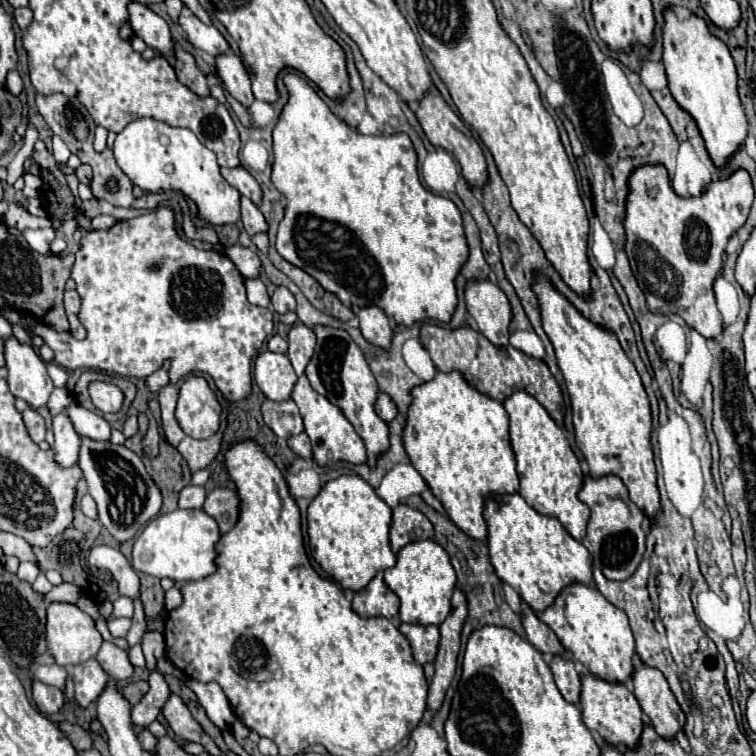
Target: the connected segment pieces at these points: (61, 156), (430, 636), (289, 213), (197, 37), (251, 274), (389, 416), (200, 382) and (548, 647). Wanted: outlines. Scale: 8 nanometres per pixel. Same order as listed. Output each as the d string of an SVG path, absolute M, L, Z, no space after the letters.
M52 136L52 154L54 154L54 158L56 158L56 162L60 162L60 164L66 164L68 162L68 156L70 156L70 150L68 150L68 146L64 144L64 140L60 138L60 136Z
M400 624L400 632L408 638L412 646L414 660L418 664L434 662L440 642L440 632L436 626L420 626L420 624Z
M286 74L284 84L290 96L272 132L272 182L286 198L286 214L276 236L278 254L314 276L324 290L334 292L350 308L380 306L402 326L428 318L450 322L458 302L454 278L468 260L468 244L456 204L420 184L410 138L404 132L390 136L360 134L332 114L302 76Z
M182 10L182 14L178 16L178 24L182 26L182 30L188 34L188 42L198 48L204 50L212 56L218 56L222 52L228 52L228 42L224 40L224 36L216 30L216 26L206 26L202 24L192 12Z
M234 244L234 246L230 246L226 250L226 254L238 266L242 276L246 276L246 278L260 278L260 258L250 248Z
M380 394L380 396L376 398L374 410L376 410L376 414L378 414L384 422L394 420L394 416L396 416L396 404L394 404L394 402L390 400L390 396L386 396L386 394Z
M190 376L178 394L176 420L178 426L192 438L210 438L220 424L220 404L206 380Z
M522 600L522 626L526 630L526 638L540 650L540 652L548 652L548 654L562 654L564 648L558 642L558 638L554 636L554 632L542 624L542 620L538 620L538 616L534 614L534 610Z

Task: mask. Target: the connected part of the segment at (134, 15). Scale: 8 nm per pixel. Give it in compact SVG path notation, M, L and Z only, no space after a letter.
M130 2L128 12L130 12L130 26L134 34L142 38L148 48L162 54L164 58L174 54L174 42L172 42L170 28L158 14L154 14L144 4L138 4L138 2Z

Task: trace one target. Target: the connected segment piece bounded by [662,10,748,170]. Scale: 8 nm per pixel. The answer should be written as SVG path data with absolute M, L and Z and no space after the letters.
M666 10L664 18L662 62L668 76L668 88L674 100L696 120L714 166L724 170L730 156L744 148L748 134L748 122L736 86L738 76L734 60L728 52L728 46L708 32L708 26L702 18L692 14L688 20L678 20L672 10Z

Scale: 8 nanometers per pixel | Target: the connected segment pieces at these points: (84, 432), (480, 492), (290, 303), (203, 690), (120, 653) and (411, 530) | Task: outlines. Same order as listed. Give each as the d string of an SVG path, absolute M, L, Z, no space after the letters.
M72 402L66 408L66 414L72 420L72 426L80 436L86 436L92 440L110 440L110 424L102 416L82 408L76 402Z
M436 370L436 376L430 382L414 386L410 394L412 394L412 402L410 402L406 426L402 432L402 440L404 440L406 454L410 458L410 464L414 464L414 468L426 480L432 494L442 502L450 520L470 538L486 540L486 522L482 518L486 496L490 492L498 492L498 494L518 492L516 458L510 446L508 414L502 402L478 392L474 386L470 386L464 380L464 376L458 370L452 370L452 372Z
M278 286L276 292L272 294L272 308L278 312L278 314L284 314L288 310L296 310L296 300L292 296L292 292L284 286Z
M186 678L186 686L198 696L198 702L200 706L206 710L208 718L220 728L220 730L226 730L230 728L230 724L236 720L232 708L230 708L230 702L226 698L226 694L222 692L222 688L216 684L216 682L198 682L198 680L192 680L192 678Z
M102 642L102 648L98 650L96 660L104 668L104 672L114 680L126 680L132 676L134 666L130 664L126 650L118 648L112 642Z
M406 504L394 508L392 528L390 528L390 548L394 554L398 554L410 542L426 540L432 536L434 536L434 528L420 510Z

